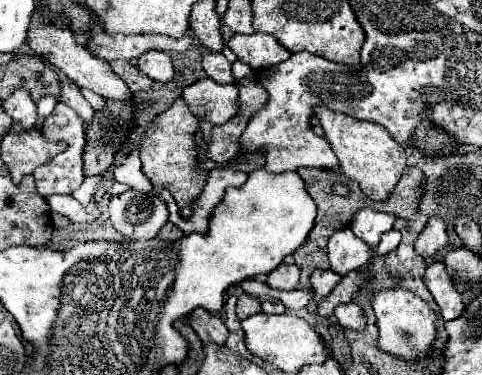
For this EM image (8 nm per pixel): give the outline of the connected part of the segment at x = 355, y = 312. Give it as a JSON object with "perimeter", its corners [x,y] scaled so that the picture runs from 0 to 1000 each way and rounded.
{"perimeter":[[[722,805],[722,811],[705,811],[693,827],[693,843],[701,848],[701,859],[710,864],[710,875],[730,875],[730,880],[747,880],[759,864],[759,848],[751,837],[751,821],[739,805]]]}

